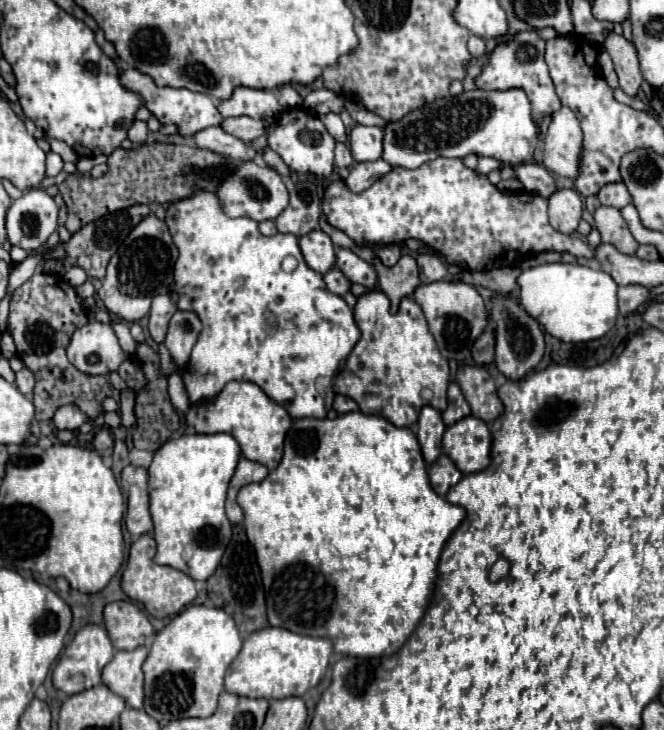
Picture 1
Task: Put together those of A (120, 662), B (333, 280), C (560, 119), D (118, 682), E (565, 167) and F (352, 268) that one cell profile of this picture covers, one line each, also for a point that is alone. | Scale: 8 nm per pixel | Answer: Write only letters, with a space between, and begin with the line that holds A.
A D
B
C E
F

